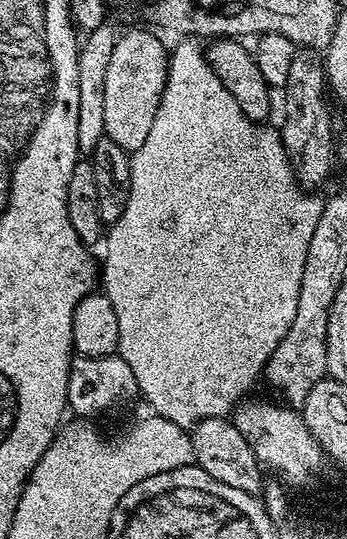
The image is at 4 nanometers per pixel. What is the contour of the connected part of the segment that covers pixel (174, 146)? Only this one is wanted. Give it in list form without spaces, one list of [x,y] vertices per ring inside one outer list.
[[[180,40],[176,46],[176,51],[171,51],[168,60],[168,84],[164,88],[164,95],[160,101],[158,108],[158,116],[154,116],[154,124],[150,127],[150,132],[146,135],[146,141],[143,142],[142,148],[131,151],[132,167],[130,168],[130,196],[126,200],[126,208],[122,212],[122,216],[118,216],[118,220],[111,223],[106,230],[106,241],[104,246],[104,266],[102,262],[102,292],[110,300],[110,304],[114,304],[114,313],[118,316],[118,344],[119,355],[122,360],[126,360],[126,364],[130,364],[130,372],[134,372],[134,380],[138,384],[142,398],[145,398],[150,405],[156,406],[159,402],[164,402],[164,406],[168,410],[185,410],[192,417],[192,420],[202,418],[223,418],[231,415],[235,411],[238,403],[245,397],[244,394],[258,379],[263,375],[264,366],[270,360],[272,353],[282,340],[282,336],[286,336],[286,332],[290,328],[290,324],[294,324],[294,314],[298,312],[298,288],[302,288],[302,268],[306,268],[306,248],[310,248],[310,236],[314,236],[314,228],[318,225],[318,216],[322,212],[324,202],[321,199],[316,199],[315,193],[309,192],[305,187],[301,186],[296,180],[296,173],[292,171],[292,161],[288,158],[288,153],[283,144],[280,143],[280,131],[268,124],[257,124],[244,115],[242,108],[234,100],[234,96],[230,96],[230,92],[222,84],[222,80],[218,80],[218,76],[212,70],[212,66],[208,63],[205,51],[202,46],[199,46],[199,41],[196,40]]]

